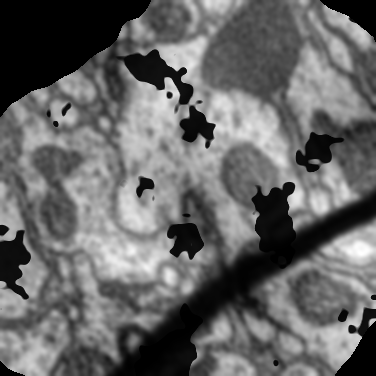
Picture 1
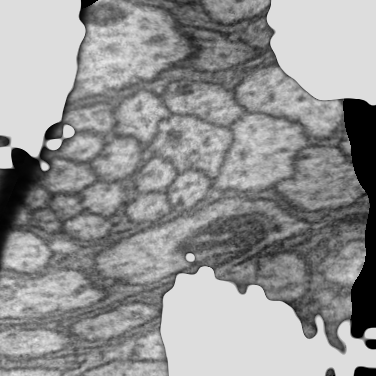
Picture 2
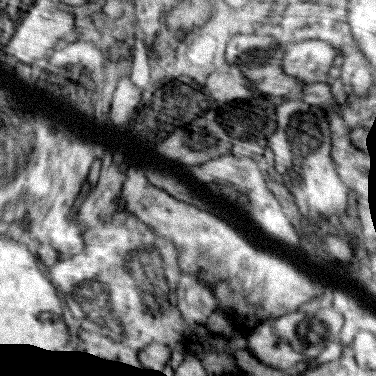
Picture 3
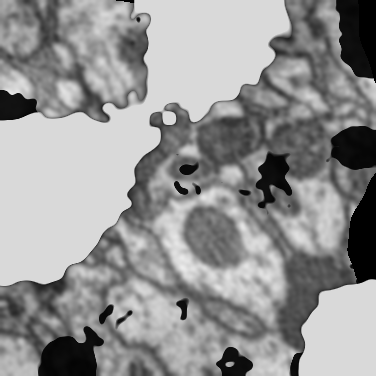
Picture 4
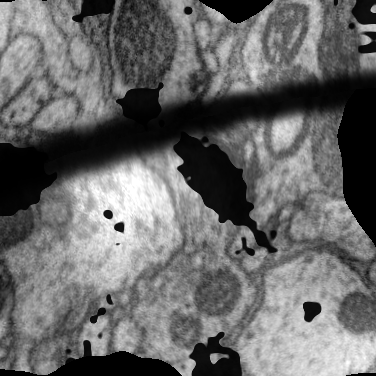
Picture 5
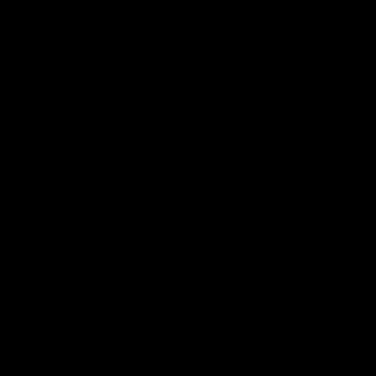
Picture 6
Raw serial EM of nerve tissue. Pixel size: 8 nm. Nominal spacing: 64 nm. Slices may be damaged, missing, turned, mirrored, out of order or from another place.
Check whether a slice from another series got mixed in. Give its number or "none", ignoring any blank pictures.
2

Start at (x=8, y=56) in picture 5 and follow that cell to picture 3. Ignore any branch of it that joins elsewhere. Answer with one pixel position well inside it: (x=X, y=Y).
(x=311, y=60)

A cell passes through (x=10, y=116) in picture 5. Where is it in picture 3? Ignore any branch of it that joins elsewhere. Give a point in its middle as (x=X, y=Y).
(x=251, y=54)

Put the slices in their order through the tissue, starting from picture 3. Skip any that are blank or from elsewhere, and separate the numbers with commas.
3, 4, 1, 5

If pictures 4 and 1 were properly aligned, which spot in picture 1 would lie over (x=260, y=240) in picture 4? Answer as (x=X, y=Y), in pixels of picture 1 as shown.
(x=272, y=133)

